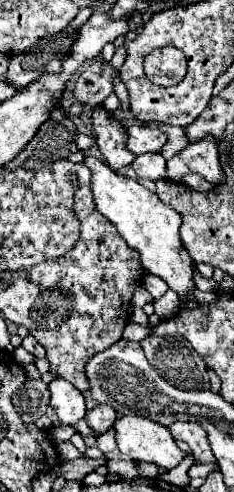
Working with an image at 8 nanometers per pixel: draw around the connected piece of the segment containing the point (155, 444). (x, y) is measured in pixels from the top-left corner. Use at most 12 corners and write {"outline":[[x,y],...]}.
{"outline":[[140,416],[114,422],[130,460],[174,468],[184,452],[170,430]]}

